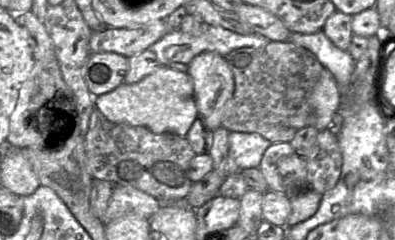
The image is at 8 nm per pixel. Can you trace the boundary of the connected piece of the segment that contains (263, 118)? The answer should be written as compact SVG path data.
M271 41L260 48L238 48L223 57L233 74L235 89L232 98L224 105L222 127L229 132L258 133L273 144L290 143L299 129L314 125L309 93L324 66L310 50L289 41Z

